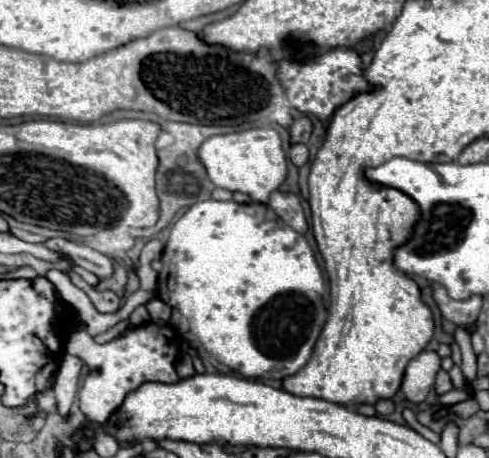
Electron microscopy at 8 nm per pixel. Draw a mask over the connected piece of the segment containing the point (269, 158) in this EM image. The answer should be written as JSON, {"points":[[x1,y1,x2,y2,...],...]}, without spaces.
{"points":[[257,127,229,135,215,135,199,147,199,159,203,161,215,187,245,193,257,203,267,203,269,195,277,191,287,177,285,153,281,147,281,137,275,129]]}

